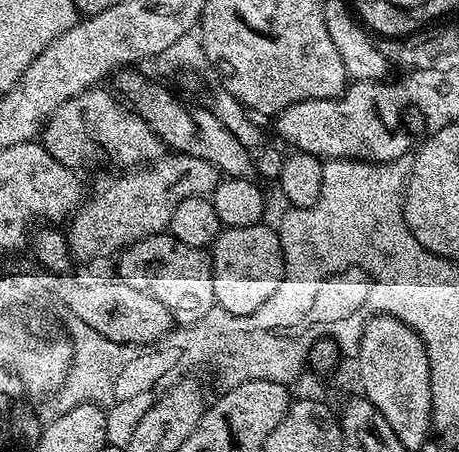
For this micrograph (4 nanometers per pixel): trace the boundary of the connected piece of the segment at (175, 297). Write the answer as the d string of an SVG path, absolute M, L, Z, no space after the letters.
M165 232L152 234L129 246L119 255L118 261L119 277L124 280L131 279L154 300L166 304L173 323L193 326L216 305L212 259L207 249L190 248L190 244L182 244L171 233Z

